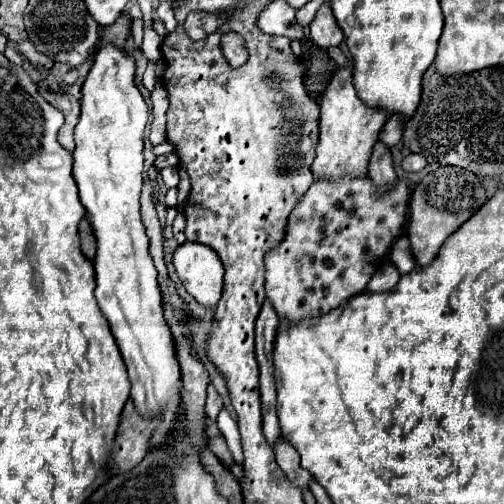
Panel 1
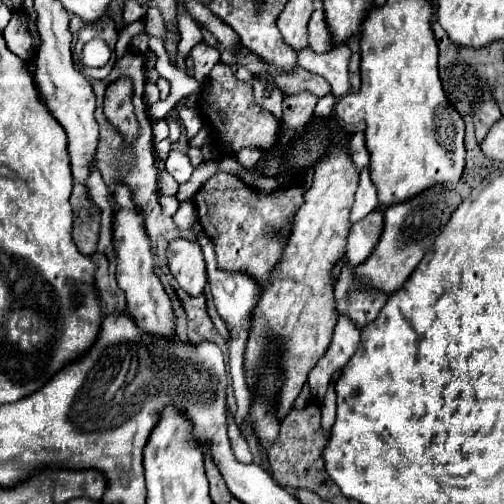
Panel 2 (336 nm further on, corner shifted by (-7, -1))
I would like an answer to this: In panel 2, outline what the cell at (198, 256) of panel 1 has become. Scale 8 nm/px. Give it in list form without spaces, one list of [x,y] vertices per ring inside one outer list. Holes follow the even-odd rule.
[[[174,239],[166,247],[168,269],[188,295],[200,295],[206,285],[206,263],[198,241]]]

